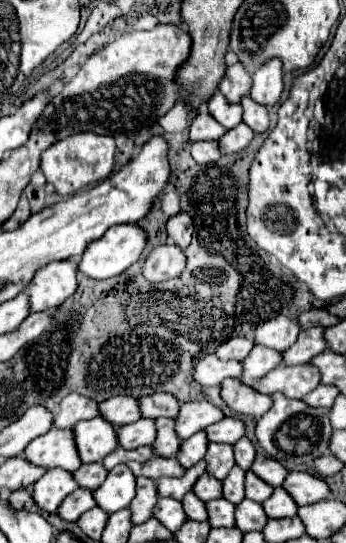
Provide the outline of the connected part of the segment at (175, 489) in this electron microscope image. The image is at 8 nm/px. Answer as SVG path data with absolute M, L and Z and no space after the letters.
M202 460L202 462L194 464L192 468L188 468L184 472L184 476L180 476L180 478L160 478L160 480L156 480L156 490L158 490L160 496L170 496L174 500L180 500L186 492L192 490L194 482L204 472L206 472L206 462Z

